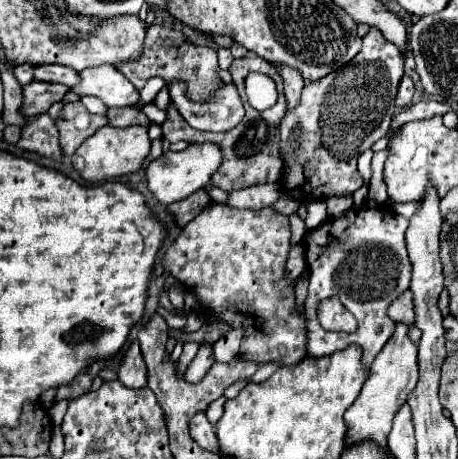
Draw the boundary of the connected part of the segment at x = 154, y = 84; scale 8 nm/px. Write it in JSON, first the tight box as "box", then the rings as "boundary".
{"box":[135,77,165,109],"boundary":[[[153,77],[147,81],[144,88],[139,91],[140,98],[135,108],[141,109],[144,105],[151,103],[157,93],[165,86],[161,77]]]}

